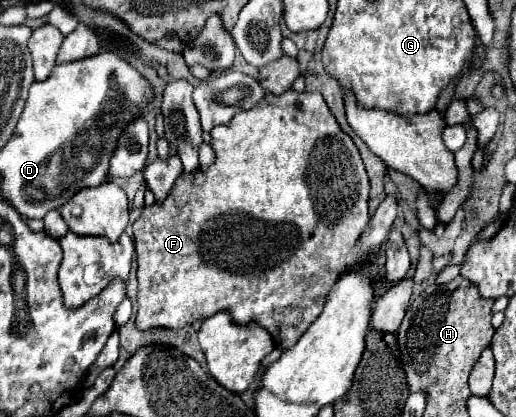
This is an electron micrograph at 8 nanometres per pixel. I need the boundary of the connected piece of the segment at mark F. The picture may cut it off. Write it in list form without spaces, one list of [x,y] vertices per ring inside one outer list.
[[[295,90],[283,92],[281,96],[265,96],[259,104],[255,104],[249,110],[237,112],[229,124],[217,126],[211,130],[211,148],[215,152],[215,162],[195,172],[181,172],[175,180],[175,186],[171,188],[169,196],[159,204],[153,202],[151,206],[145,206],[139,220],[133,224],[133,240],[135,240],[135,254],[137,254],[137,318],[135,326],[141,332],[153,330],[153,328],[165,328],[165,330],[179,330],[187,324],[193,324],[197,320],[205,320],[221,310],[227,310],[231,314],[233,324],[249,324],[255,322],[257,326],[265,328],[275,342],[275,348],[289,350],[301,334],[309,328],[309,324],[321,314],[325,296],[331,290],[331,286],[349,270],[365,264],[372,255],[379,254],[380,246],[376,246],[367,252],[355,254],[357,240],[361,238],[361,232],[365,232],[369,224],[369,178],[363,168],[361,156],[353,140],[339,128],[337,120],[333,120],[333,114],[329,108],[325,108],[325,100],[321,100],[319,92],[303,92],[297,94]]]

